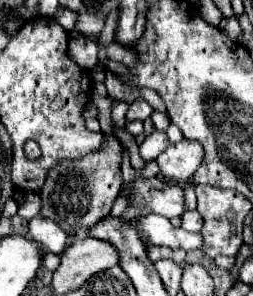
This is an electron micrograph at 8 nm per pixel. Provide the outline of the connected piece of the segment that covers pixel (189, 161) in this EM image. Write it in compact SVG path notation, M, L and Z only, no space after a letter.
M182 139L180 143L172 143L158 159L160 175L164 175L166 181L170 183L184 183L188 181L198 165L204 159L202 145L198 141L188 141Z

